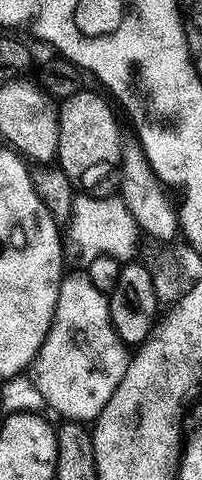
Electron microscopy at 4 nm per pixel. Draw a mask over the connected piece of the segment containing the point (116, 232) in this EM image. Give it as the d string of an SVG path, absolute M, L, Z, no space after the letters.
M73 194L70 217L62 235L65 264L76 269L87 269L94 257L102 255L109 255L121 261L135 260L136 242L139 239L142 239L142 232L123 199L111 194Z

